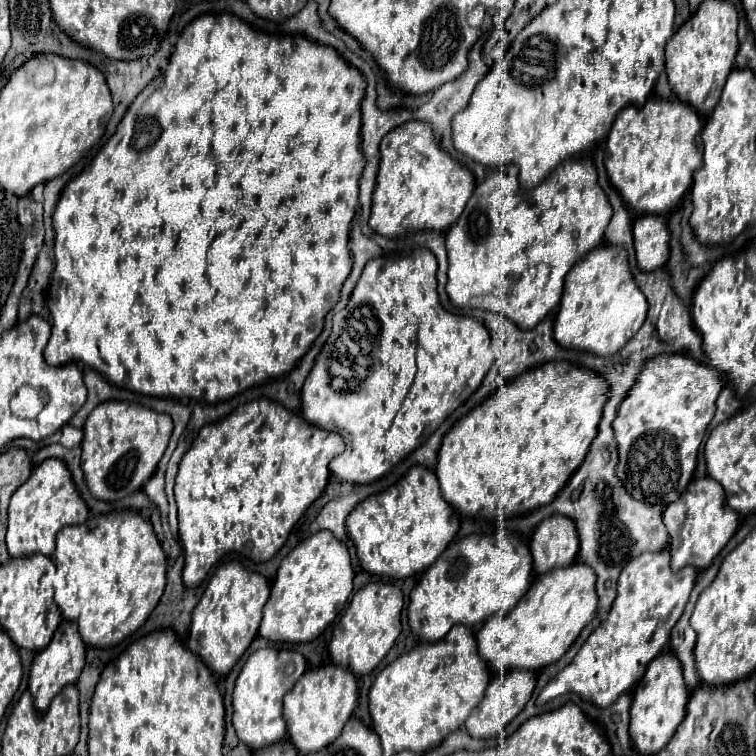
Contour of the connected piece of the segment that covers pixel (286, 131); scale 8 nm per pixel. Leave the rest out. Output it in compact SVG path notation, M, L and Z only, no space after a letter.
M222 11L222 13L206 13L196 17L192 23L188 23L178 39L178 43L174 45L174 53L170 57L168 67L160 73L158 79L154 79L150 83L148 89L144 89L136 101L128 107L124 119L118 123L116 133L110 137L110 141L98 151L98 155L94 157L94 161L90 163L88 169L84 169L76 179L70 181L70 185L64 187L62 197L58 201L58 207L54 209L52 215L52 225L56 231L56 245L54 245L54 259L56 259L56 267L52 273L52 283L50 283L50 313L52 313L52 335L48 339L48 345L44 349L44 357L48 365L64 365L64 363L84 363L90 365L92 369L96 369L98 373L102 373L110 383L122 387L122 389L130 389L142 395L156 395L156 397L192 397L192 399L202 399L204 403L218 403L218 401L226 401L230 397L234 397L236 393L246 391L248 387L262 383L266 379L274 379L280 375L290 373L296 363L302 359L302 355L310 349L310 345L316 341L316 337L320 335L322 327L324 327L324 317L326 313L338 303L340 297L340 289L342 283L346 281L346 277L352 271L352 255L348 251L348 241L350 241L350 223L352 217L356 213L358 207L358 185L360 185L360 177L364 173L366 167L366 159L360 147L360 127L362 127L362 101L364 101L364 93L366 93L366 79L364 75L356 69L350 67L336 49L330 49L328 45L320 45L320 43L310 43L306 37L302 35L272 35L261 32L239 19L230 11Z

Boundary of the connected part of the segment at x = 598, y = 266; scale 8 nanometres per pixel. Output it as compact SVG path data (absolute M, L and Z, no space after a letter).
M622 245L594 247L566 275L566 293L554 321L554 341L564 349L614 355L644 325L648 301L638 289Z

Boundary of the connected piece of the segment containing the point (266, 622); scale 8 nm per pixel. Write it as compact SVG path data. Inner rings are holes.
M318 531L298 543L280 563L270 599L264 607L260 635L270 641L306 643L314 641L344 609L352 593L354 571L350 553L330 531Z

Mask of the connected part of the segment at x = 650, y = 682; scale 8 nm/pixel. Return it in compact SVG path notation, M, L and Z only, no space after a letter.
M662 653L654 661L650 661L646 675L638 681L632 693L634 701L630 707L630 737L638 753L654 755L658 753L674 735L676 727L682 723L686 715L688 703L688 687L682 677L682 665L674 653Z

